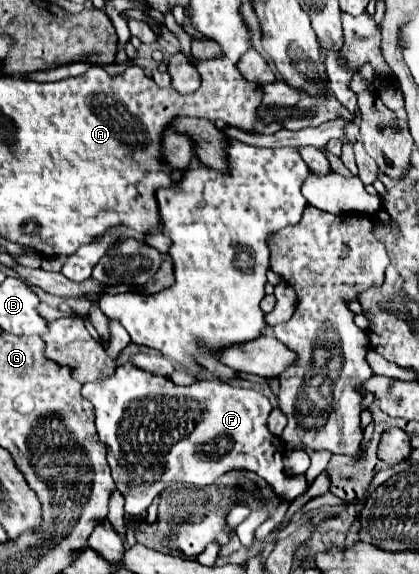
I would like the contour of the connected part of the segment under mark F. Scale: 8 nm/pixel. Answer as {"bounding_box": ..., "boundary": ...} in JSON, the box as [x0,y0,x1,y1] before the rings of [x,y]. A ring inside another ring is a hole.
{"bounding_box":[83,362,307,542],"boundary":[[[125,362],[115,370],[115,374],[111,374],[111,378],[83,384],[83,398],[93,404],[97,434],[99,440],[107,446],[107,462],[111,466],[117,490],[125,498],[125,514],[143,514],[153,498],[169,486],[207,486],[231,470],[247,470],[261,476],[281,500],[277,512],[255,530],[255,540],[263,542],[275,530],[275,526],[281,524],[289,504],[307,488],[305,476],[287,476],[283,470],[285,444],[267,428],[267,418],[273,406],[261,392],[235,388],[223,380],[199,380],[191,386],[177,386],[165,376],[145,372]]]}

